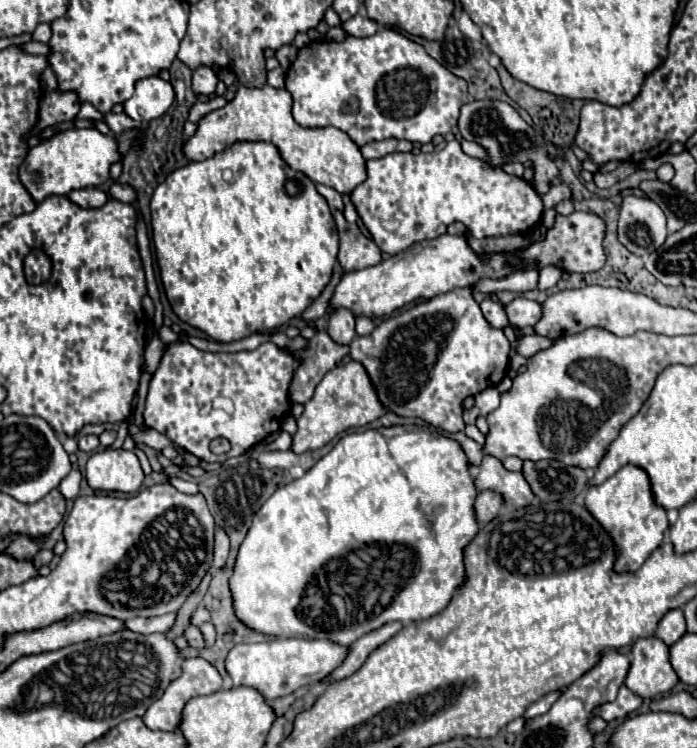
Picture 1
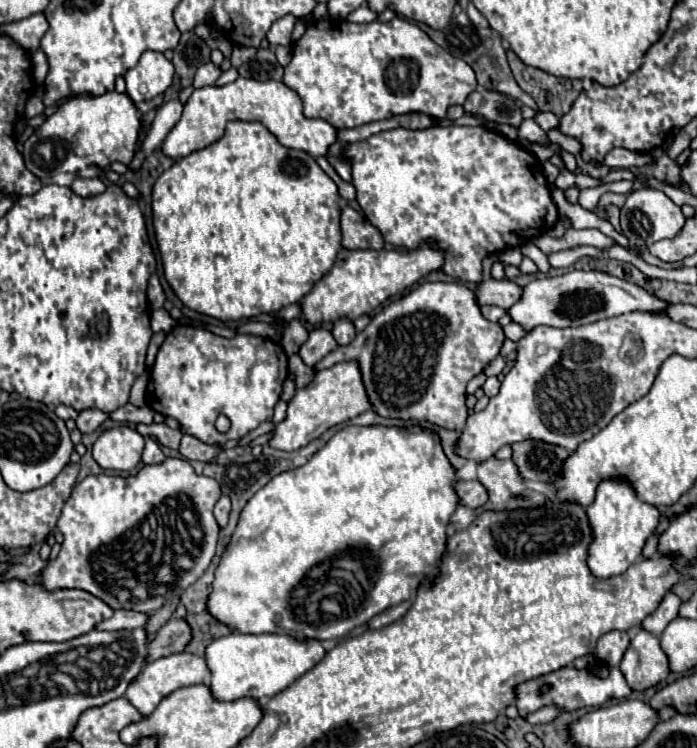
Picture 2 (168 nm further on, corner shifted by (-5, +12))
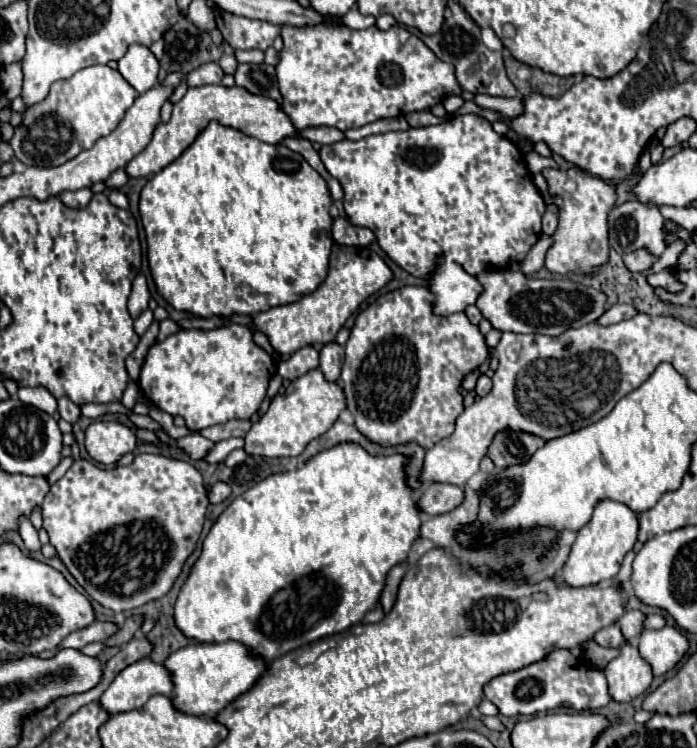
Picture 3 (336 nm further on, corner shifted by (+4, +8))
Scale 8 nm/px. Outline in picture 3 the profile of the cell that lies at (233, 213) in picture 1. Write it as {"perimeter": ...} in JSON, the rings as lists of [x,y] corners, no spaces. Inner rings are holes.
{"perimeter":[[[210,122],[198,138],[166,168],[162,168],[158,174],[154,174],[146,186],[140,192],[140,218],[146,232],[146,244],[148,244],[148,266],[154,278],[154,284],[160,292],[160,296],[174,306],[176,310],[184,310],[202,318],[210,316],[230,316],[230,314],[260,314],[274,306],[290,304],[298,300],[300,296],[306,296],[318,288],[318,284],[326,278],[328,272],[328,258],[332,248],[332,218],[330,218],[330,206],[332,196],[324,182],[324,178],[296,152],[286,148],[284,144],[266,144],[258,138],[250,138],[242,134],[240,130],[222,126],[218,122]]]}

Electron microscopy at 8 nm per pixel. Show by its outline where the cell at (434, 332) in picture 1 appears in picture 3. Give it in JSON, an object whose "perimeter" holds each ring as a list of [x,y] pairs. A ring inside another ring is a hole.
{"perimeter":[[[404,286],[392,292],[386,292],[382,296],[378,296],[372,304],[368,304],[358,316],[356,322],[350,330],[350,338],[346,342],[346,358],[344,358],[344,366],[342,366],[342,390],[346,396],[346,406],[354,416],[356,428],[372,442],[380,444],[380,446],[396,446],[396,444],[406,444],[406,442],[416,442],[420,444],[424,450],[432,448],[436,442],[440,442],[442,438],[450,436],[454,432],[454,422],[456,418],[462,414],[464,406],[462,406],[462,396],[458,392],[462,380],[466,374],[470,374],[472,370],[476,370],[484,360],[488,358],[488,348],[484,342],[484,336],[480,334],[478,326],[470,324],[470,320],[464,314],[452,314],[452,316],[436,316],[432,312],[432,296],[428,292],[428,288],[424,286]]]}

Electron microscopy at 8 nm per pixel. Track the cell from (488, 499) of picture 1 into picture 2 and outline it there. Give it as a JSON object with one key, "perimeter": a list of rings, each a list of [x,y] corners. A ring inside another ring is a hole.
{"perimeter":[[[459,480],[457,494],[461,496],[461,504],[467,506],[467,508],[481,508],[489,500],[487,488],[479,480],[471,480],[471,482]]]}

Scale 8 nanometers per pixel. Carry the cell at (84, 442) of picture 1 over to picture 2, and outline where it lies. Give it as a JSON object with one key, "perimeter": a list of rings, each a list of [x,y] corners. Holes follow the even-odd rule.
{"perimeter":[[[83,410],[77,418],[77,428],[81,434],[91,434],[95,432],[103,422],[107,420],[107,414],[101,410]]]}

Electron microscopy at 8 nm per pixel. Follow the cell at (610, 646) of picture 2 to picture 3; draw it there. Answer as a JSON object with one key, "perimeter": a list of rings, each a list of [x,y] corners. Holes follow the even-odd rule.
{"perimeter":[[[610,624],[610,626],[602,628],[602,630],[598,630],[598,632],[594,634],[594,640],[596,640],[600,646],[612,646],[612,648],[614,648],[614,646],[620,646],[620,644],[624,642],[624,636],[622,636],[618,624]]]}

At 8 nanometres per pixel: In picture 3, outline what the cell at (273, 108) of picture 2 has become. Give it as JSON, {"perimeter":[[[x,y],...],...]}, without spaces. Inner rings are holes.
{"perimeter":[[[198,86],[198,88],[188,88],[184,98],[174,104],[172,116],[168,122],[160,122],[152,134],[152,140],[148,146],[126,164],[126,174],[130,178],[140,178],[140,176],[150,176],[166,168],[170,162],[174,162],[194,140],[196,136],[208,126],[210,120],[220,122],[222,126],[236,128],[244,132],[246,136],[260,138],[268,144],[280,144],[286,136],[294,136],[296,128],[288,120],[288,116],[280,110],[280,106],[264,96],[254,96],[244,88],[232,86]]]}

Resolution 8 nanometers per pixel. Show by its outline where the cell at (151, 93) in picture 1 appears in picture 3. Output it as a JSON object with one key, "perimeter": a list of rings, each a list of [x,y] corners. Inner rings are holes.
{"perimeter":[[[130,44],[126,54],[122,56],[122,60],[118,60],[120,74],[140,94],[158,82],[158,68],[160,68],[158,60],[142,44]]]}

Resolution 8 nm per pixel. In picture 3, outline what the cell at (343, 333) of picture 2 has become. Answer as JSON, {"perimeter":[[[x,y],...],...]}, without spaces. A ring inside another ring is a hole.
{"perimeter":[[[330,342],[322,348],[320,352],[320,372],[326,376],[326,380],[330,382],[340,382],[340,370],[342,370],[342,356],[344,356],[344,348],[336,342]]]}

